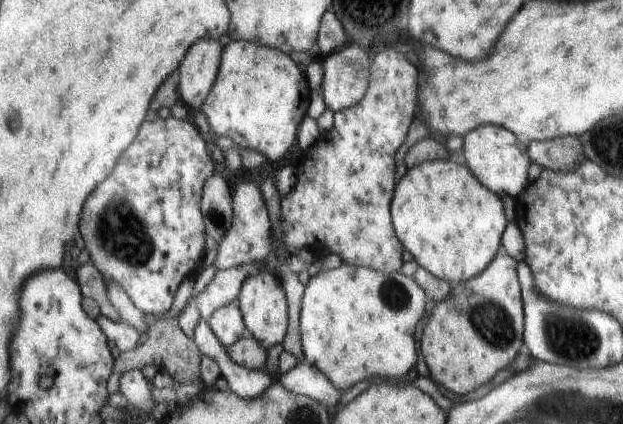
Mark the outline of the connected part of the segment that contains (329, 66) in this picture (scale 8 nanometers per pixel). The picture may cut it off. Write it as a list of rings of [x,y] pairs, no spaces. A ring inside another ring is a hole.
[[[346,46],[323,57],[326,76],[322,91],[334,113],[355,107],[368,96],[373,59],[366,51]]]

